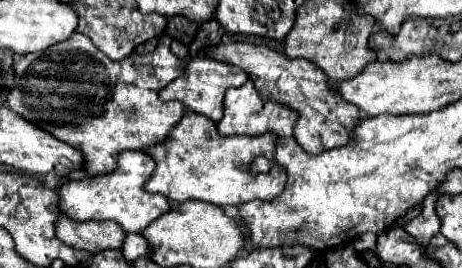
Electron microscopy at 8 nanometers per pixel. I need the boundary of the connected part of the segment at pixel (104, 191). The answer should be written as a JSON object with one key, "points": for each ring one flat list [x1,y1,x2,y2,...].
{"points":[[143,150,121,152,117,170,105,176,91,176,85,180,71,180,57,190,59,208,73,220,113,220,125,232,141,234,153,220,167,214,171,204,165,196,151,194,145,190,147,178,155,170,155,160]]}

